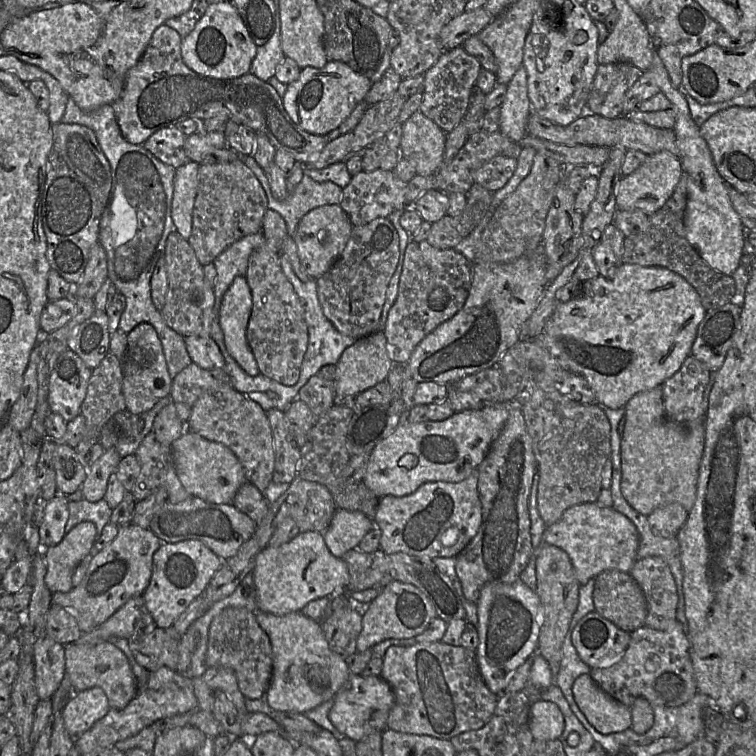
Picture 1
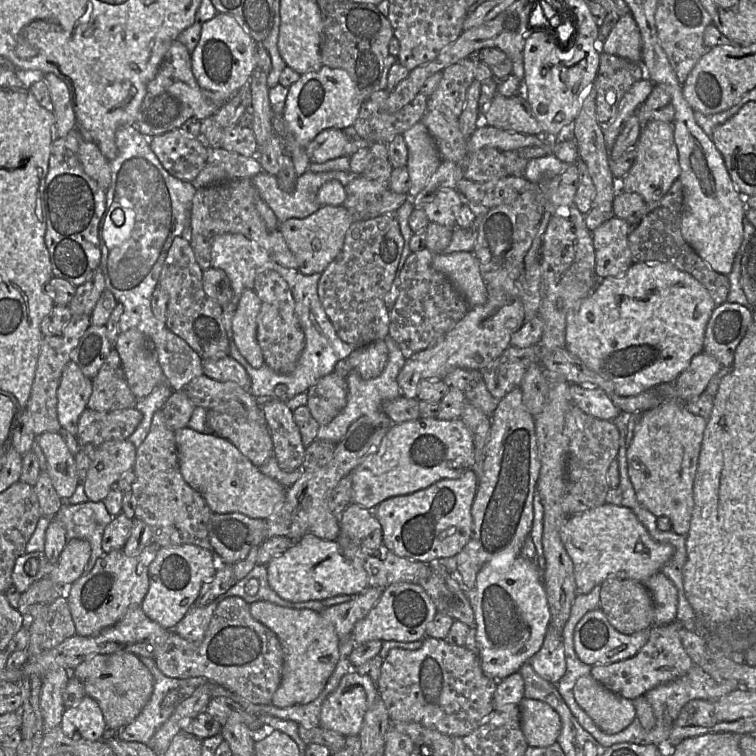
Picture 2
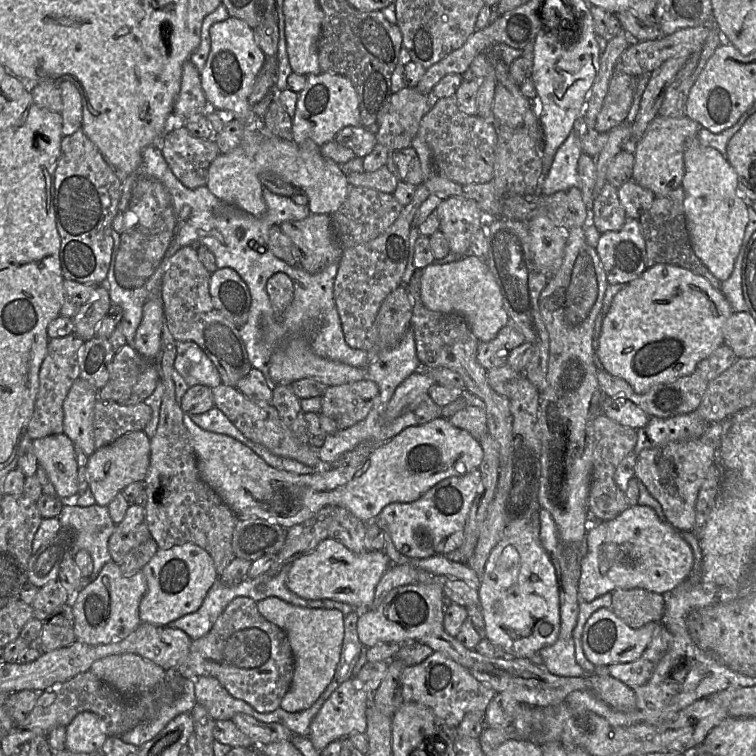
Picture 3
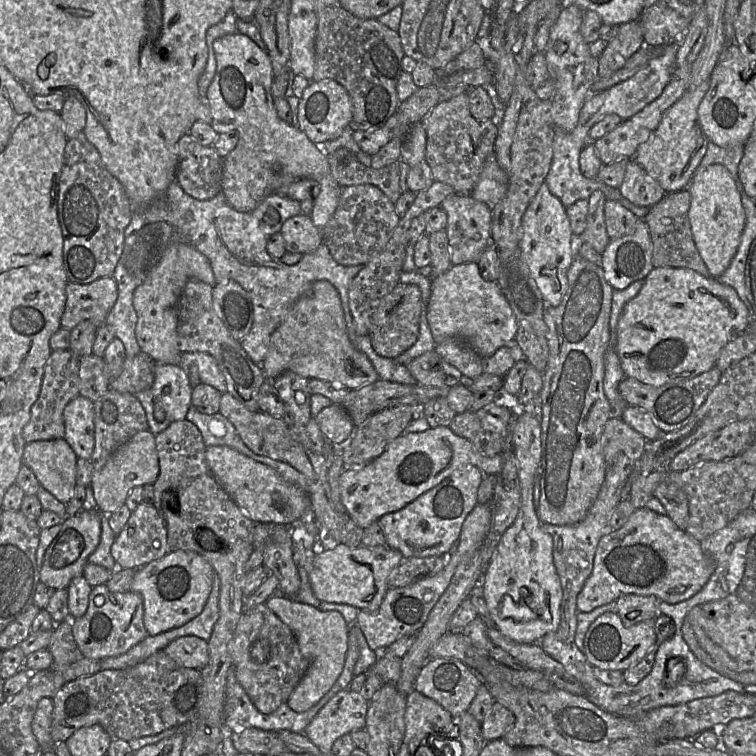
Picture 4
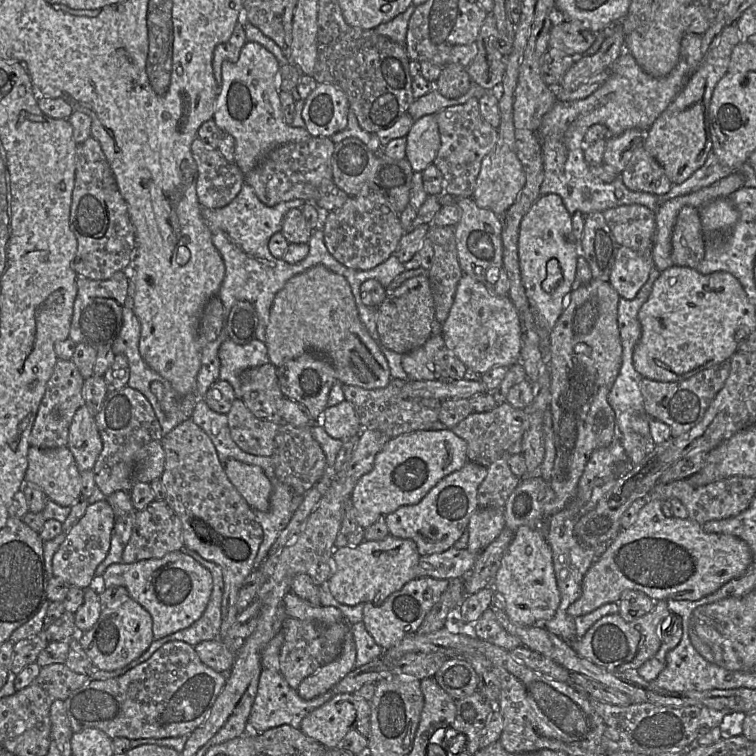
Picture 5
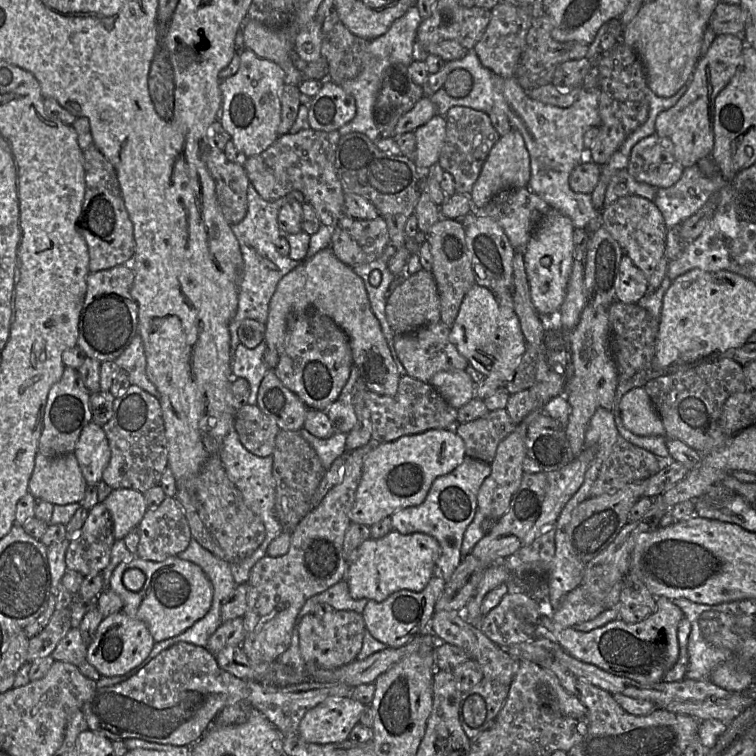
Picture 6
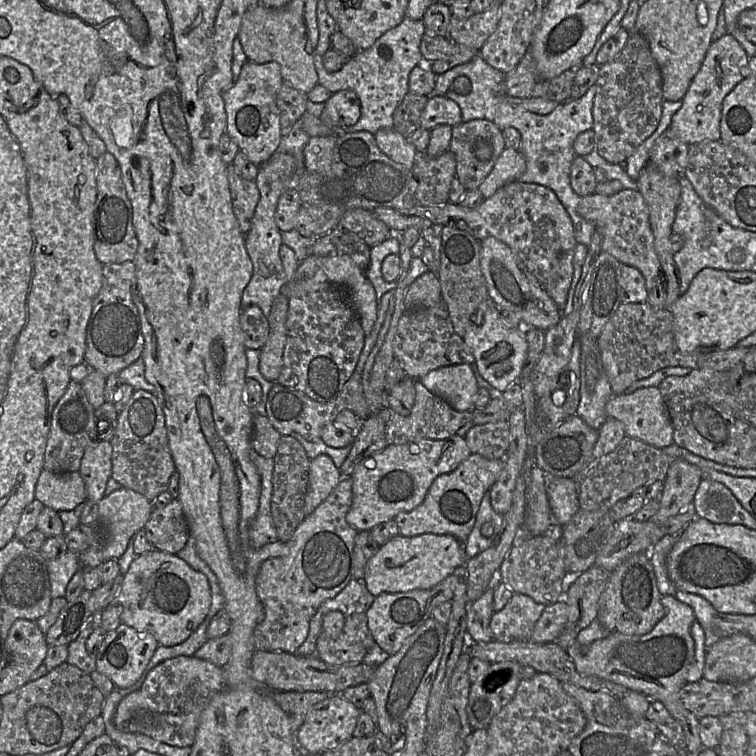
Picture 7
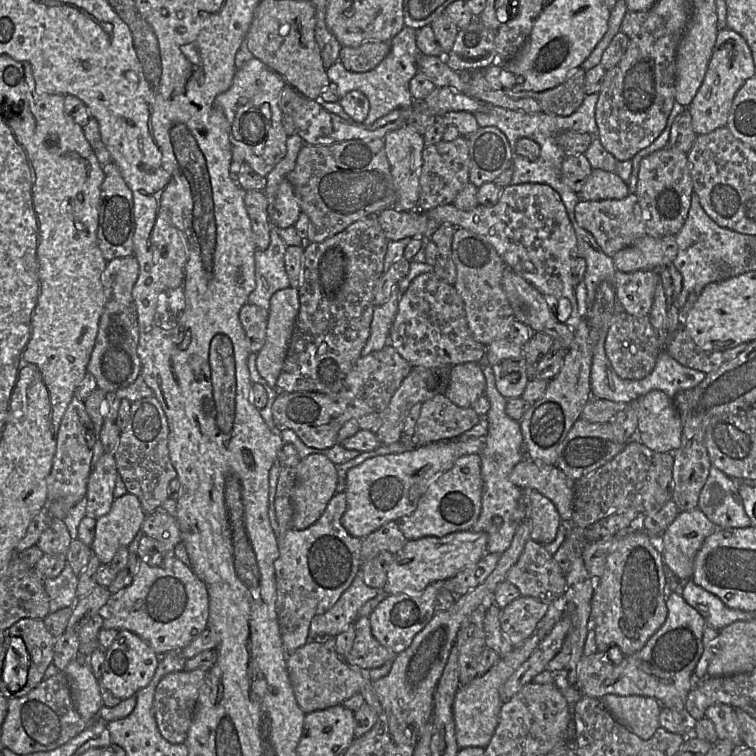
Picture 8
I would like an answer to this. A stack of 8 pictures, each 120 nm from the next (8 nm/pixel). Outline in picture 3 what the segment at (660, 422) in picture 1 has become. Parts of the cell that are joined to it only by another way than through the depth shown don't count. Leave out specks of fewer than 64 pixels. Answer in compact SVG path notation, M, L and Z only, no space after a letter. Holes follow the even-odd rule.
M707 439L675 442L639 452L635 476L659 502L667 522L678 532L691 532L696 522L696 501L709 468L717 462L717 448Z

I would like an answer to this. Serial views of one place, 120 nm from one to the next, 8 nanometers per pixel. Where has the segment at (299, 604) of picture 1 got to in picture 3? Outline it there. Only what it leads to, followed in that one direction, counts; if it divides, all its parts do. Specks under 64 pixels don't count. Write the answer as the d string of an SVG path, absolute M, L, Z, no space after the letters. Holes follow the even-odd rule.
M326 538L311 552L294 560L289 567L286 585L290 591L308 600L332 599L364 611L372 607L375 588L391 566L383 550L354 553L340 542Z

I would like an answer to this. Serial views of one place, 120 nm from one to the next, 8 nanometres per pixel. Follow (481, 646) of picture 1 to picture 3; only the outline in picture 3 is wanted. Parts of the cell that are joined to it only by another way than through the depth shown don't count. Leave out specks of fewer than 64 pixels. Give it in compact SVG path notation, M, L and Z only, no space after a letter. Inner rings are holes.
M531 523L516 535L502 538L491 550L485 563L478 594L485 622L485 637L501 647L507 657L531 659L542 648L556 641L560 629L558 576L540 536L535 536Z

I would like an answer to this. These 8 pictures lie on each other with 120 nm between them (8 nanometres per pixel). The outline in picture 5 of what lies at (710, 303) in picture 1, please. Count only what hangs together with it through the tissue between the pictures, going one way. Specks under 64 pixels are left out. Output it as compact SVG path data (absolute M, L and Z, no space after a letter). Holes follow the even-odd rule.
M686 205L678 213L672 233L673 265L696 268L705 255L705 234L699 210Z

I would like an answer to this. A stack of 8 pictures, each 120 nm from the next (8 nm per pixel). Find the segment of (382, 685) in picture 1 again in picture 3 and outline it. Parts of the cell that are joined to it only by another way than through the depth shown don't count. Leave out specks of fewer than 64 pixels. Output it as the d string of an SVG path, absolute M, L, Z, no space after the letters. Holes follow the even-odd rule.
M355 676L341 683L325 700L310 724L308 737L315 749L321 752L335 740L349 738L352 733L365 733L367 728L366 708L369 703L370 696Z

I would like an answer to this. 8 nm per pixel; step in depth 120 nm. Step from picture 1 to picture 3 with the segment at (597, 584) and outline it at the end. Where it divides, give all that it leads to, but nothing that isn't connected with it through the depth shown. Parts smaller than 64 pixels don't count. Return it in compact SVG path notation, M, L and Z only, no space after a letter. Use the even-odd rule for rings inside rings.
M642 588L618 589L611 594L611 610L629 627L637 629L650 622L661 623L663 595Z

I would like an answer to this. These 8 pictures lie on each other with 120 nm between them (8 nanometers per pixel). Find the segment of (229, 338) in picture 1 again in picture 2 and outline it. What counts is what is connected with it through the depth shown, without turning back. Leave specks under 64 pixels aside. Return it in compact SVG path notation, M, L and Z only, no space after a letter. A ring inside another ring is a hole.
M246 289L240 296L231 320L231 339L240 354L255 369L264 365L262 350L256 336L260 308L261 301L254 289Z

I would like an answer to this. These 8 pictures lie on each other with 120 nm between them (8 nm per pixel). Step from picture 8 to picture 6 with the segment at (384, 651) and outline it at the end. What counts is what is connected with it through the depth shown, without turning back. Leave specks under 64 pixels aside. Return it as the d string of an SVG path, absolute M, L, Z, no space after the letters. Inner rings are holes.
M335 610L321 618L307 614L298 626L301 656L305 662L316 662L325 668L338 668L351 663L362 648L365 630L363 615L353 610Z

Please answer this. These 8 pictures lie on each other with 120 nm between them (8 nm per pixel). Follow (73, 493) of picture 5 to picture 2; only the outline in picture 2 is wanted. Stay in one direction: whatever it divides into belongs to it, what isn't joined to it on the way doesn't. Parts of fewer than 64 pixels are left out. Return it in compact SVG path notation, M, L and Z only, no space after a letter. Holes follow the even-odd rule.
M44 432L37 436L37 442L45 454L46 470L54 488L63 501L69 499L80 484L75 455L58 432Z

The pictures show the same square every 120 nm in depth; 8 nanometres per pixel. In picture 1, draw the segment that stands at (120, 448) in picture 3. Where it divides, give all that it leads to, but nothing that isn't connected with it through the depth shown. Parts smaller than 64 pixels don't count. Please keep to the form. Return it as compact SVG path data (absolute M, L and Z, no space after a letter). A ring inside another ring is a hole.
M115 447L107 449L87 471L82 484L84 499L97 502L104 499L111 474L119 467L122 456Z

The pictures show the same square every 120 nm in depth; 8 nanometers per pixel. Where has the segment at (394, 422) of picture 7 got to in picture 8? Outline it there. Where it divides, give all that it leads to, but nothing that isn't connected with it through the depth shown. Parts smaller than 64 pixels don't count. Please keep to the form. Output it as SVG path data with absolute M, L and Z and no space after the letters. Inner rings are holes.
M436 395L422 403L413 434L403 434L400 442L413 449L433 442L457 439L480 419L472 407L461 408L444 395Z

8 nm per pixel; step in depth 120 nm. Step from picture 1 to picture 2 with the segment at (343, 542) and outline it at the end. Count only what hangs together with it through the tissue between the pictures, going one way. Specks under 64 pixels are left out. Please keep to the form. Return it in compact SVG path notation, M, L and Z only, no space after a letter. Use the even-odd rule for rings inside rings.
M350 503L339 517L340 535L352 541L362 540L374 531L380 531L381 525L375 516L375 509L369 511L355 503Z

